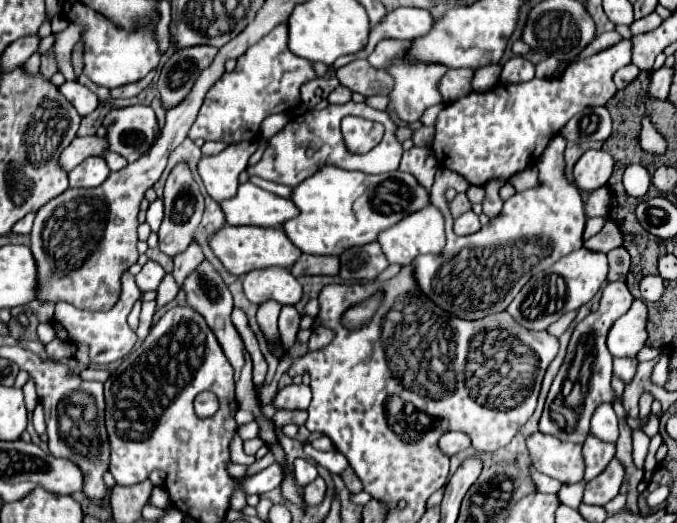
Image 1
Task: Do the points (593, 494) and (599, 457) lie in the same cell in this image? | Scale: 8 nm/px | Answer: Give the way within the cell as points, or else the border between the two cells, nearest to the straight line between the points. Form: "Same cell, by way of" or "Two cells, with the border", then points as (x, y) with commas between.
Two cells, with the border (586, 481), (593, 480), (593, 478), (599, 476), (600, 473), (603, 473), (603, 470), (609, 465), (609, 462), (611, 462), (611, 460), (615, 456)

